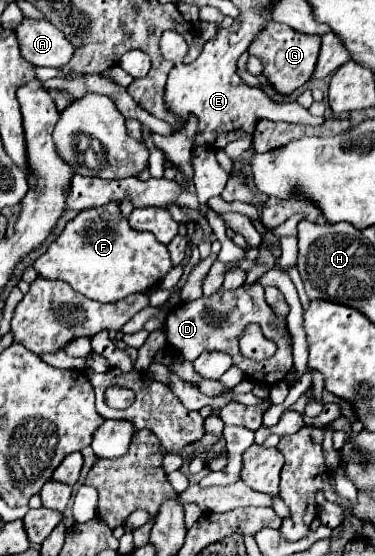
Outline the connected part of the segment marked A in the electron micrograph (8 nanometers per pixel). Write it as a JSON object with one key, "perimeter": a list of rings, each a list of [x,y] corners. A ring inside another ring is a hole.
{"perimeter":[[[23,19],[17,27],[21,55],[31,65],[63,67],[73,59],[71,41],[49,21]]]}

